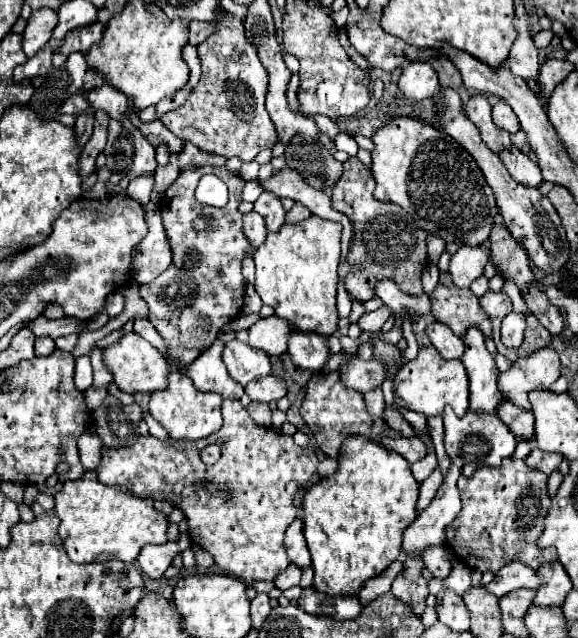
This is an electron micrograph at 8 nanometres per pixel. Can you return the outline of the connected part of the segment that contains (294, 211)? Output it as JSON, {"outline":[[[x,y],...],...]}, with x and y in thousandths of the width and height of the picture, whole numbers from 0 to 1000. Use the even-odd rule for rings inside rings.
{"outline":[[[510,318],[510,321],[497,331],[493,350],[517,350],[517,346],[524,346],[524,343],[531,343],[531,340],[538,340],[538,331],[531,331],[531,324],[524,324],[521,318]]]}

